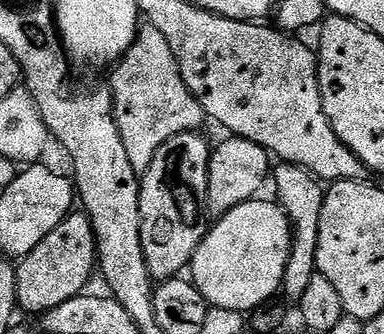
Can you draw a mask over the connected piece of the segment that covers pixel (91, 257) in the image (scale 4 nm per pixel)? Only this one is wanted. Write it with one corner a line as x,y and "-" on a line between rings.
71,213
16,264
18,308
40,317
55,309
55,305
71,301
71,297
82,294
88,288
85,286
95,275
97,266
97,238
91,221
84,213

